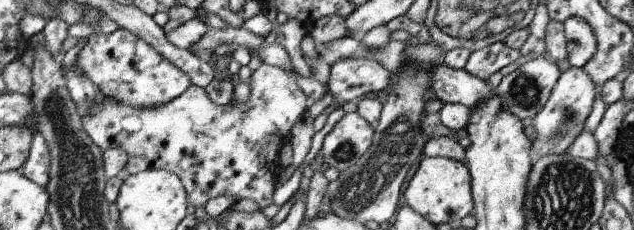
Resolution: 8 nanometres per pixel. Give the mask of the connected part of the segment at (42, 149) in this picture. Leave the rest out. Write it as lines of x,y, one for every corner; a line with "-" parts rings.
34,130
34,139
30,147
30,157
18,169
27,178
34,180
36,184
46,188
49,183
50,153
49,146
42,133

